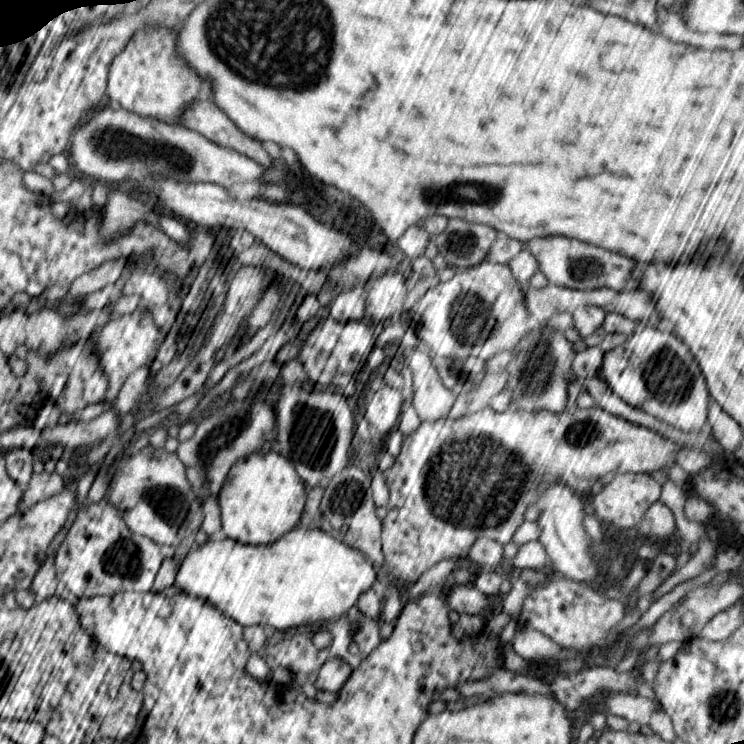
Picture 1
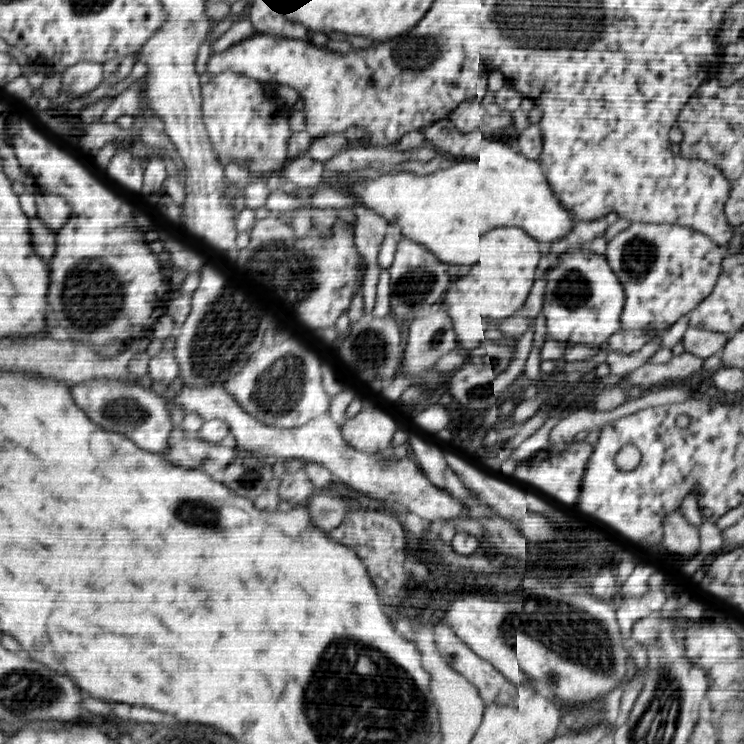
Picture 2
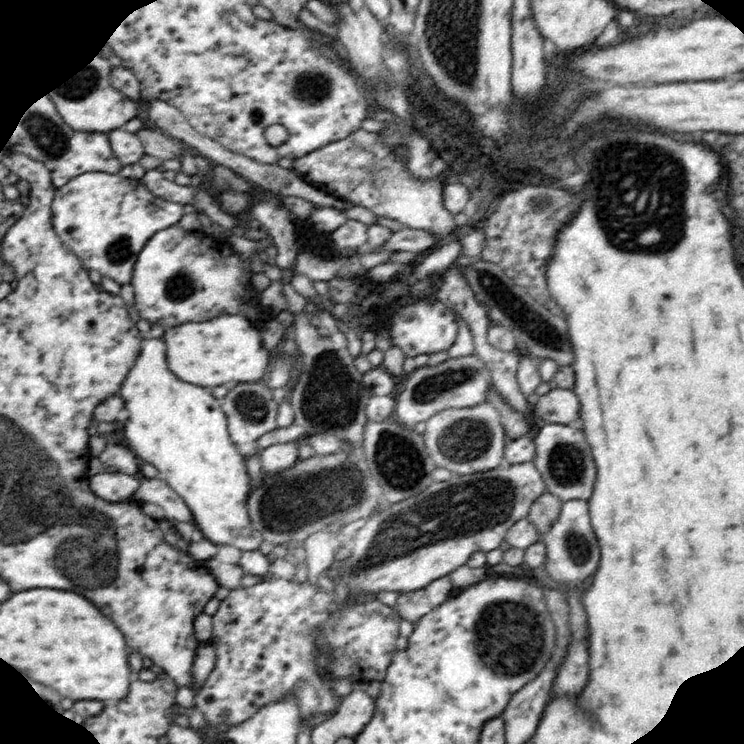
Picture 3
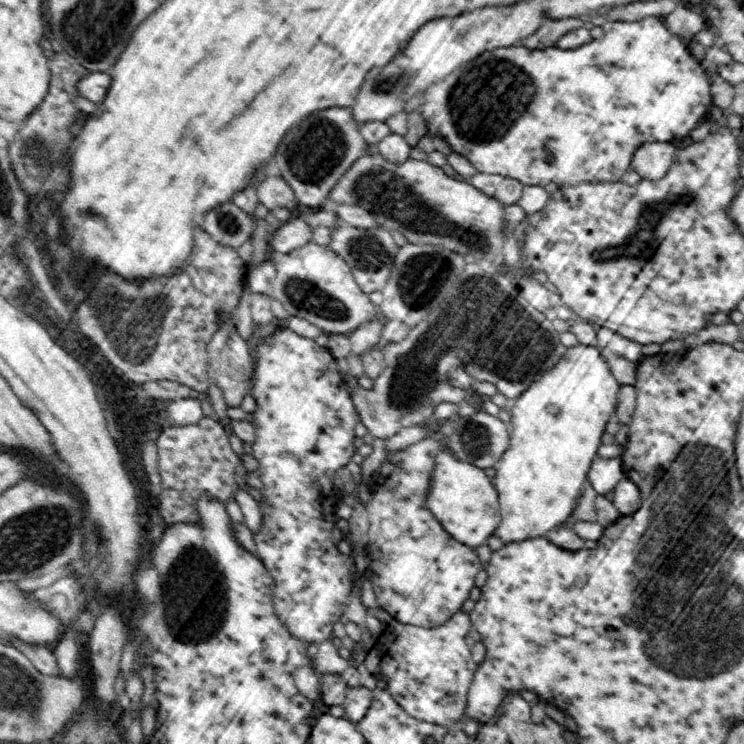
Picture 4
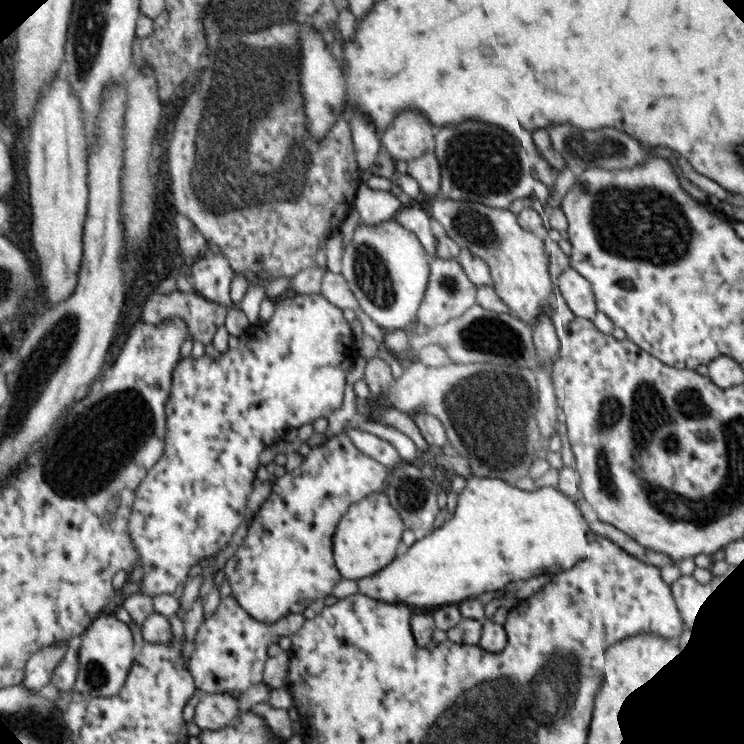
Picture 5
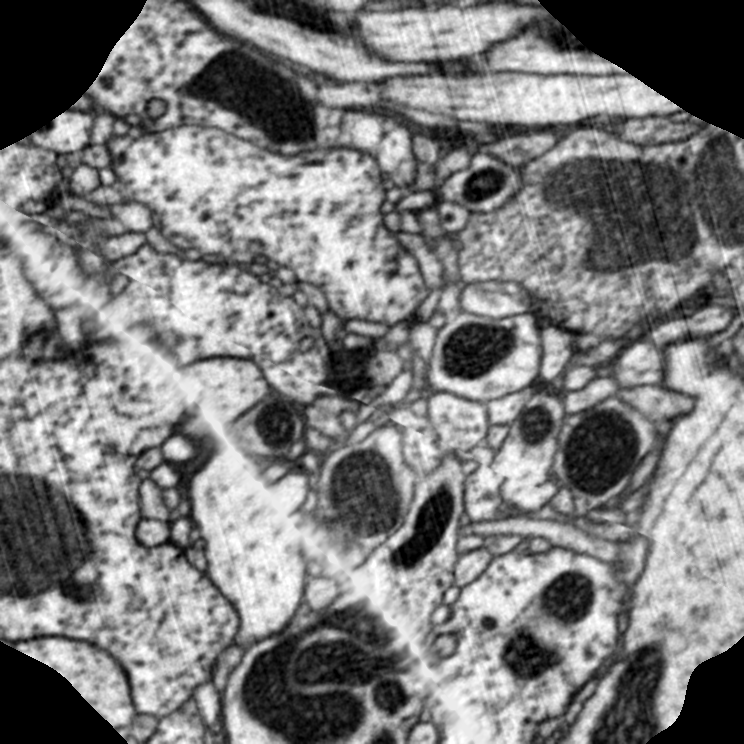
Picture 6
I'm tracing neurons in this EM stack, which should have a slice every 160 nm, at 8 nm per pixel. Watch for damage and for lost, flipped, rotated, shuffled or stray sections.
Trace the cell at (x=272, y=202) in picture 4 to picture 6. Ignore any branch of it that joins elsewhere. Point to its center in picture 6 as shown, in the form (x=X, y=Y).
(x=598, y=387)

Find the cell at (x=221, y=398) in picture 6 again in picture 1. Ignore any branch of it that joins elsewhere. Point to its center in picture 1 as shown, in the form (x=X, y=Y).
(x=262, y=498)

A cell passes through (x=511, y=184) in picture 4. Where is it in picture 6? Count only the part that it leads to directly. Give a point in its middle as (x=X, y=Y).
(x=468, y=566)

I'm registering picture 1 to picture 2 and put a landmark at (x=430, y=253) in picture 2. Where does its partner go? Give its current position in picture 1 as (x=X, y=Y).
(x=344, y=528)

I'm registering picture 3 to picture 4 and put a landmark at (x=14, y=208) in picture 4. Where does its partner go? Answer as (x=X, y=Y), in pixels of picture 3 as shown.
(x=727, y=201)

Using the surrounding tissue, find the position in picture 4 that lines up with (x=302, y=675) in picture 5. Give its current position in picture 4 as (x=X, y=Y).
(x=503, y=643)

